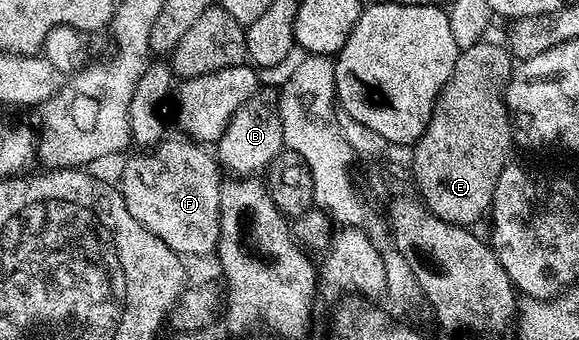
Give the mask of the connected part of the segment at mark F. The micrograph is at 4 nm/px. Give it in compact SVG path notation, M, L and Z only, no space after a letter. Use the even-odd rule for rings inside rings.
M165 139L147 151L148 158L129 157L118 185L126 208L138 224L142 224L171 250L181 256L196 254L200 248L214 250L220 242L220 206L222 170L219 161L205 151L203 145L190 140Z

